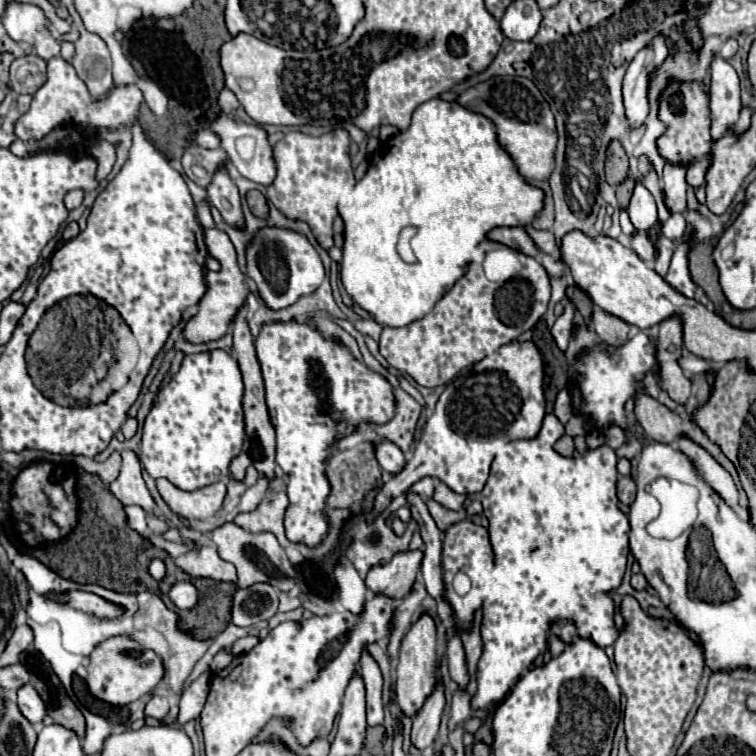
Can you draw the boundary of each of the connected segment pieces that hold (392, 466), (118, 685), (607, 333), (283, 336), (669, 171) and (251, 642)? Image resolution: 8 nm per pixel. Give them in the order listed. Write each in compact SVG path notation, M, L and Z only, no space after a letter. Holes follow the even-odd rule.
M380 438L380 440L374 442L374 450L376 450L376 458L378 458L380 466L386 472L398 474L398 470L402 470L404 454L402 454L402 450L394 442L390 442L386 438Z
M108 638L108 640L100 642L92 650L88 660L90 662L86 668L88 670L86 686L88 686L90 694L112 706L124 706L124 704L130 704L142 696L150 694L154 690L154 686L160 682L160 678L164 676L164 664L160 662L160 658L152 650L144 650L138 642L134 642L130 638ZM134 646L138 646L138 650L142 650L142 658L126 658L126 654L122 654L122 650L134 650Z
M594 308L594 312L592 312L592 326L594 326L596 334L600 336L600 340L606 344L620 346L622 342L628 340L630 326L622 318L616 318L600 308Z
M274 322L262 326L258 338L254 340L256 346L256 356L262 368L264 376L264 386L266 386L266 406L270 412L272 426L276 430L276 462L282 468L284 474L288 474L288 498L290 498L290 508L286 512L286 536L292 542L304 542L306 546L316 546L328 532L328 524L324 518L326 510L326 494L330 492L330 484L326 482L326 464L324 458L328 456L328 446L338 440L338 434L352 434L354 428L368 420L368 422L378 422L384 424L394 416L394 396L392 396L392 386L380 376L374 374L366 368L366 364L358 362L342 344L332 342L324 338L316 328L298 324L298 322ZM318 362L322 366L322 372L328 380L328 400L332 404L334 412L342 412L344 420L334 422L328 414L322 414L320 408L320 394L310 386L310 366Z
M668 162L664 166L664 200L670 212L686 210L686 166Z
M246 636L246 638L236 640L232 644L232 650L234 650L234 654L244 654L244 652L252 650L256 644L258 644L258 636Z

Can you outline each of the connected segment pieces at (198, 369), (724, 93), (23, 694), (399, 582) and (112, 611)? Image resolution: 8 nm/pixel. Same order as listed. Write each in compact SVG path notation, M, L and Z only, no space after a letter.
M218 348L186 354L178 374L158 392L158 402L146 416L140 444L146 472L152 478L166 478L182 490L198 490L226 480L228 466L246 440L242 394L242 374L230 352Z
M716 58L712 62L712 78L710 78L710 92L708 92L708 106L710 106L710 136L712 140L724 138L724 134L736 124L738 114L740 114L740 82L736 70L724 60Z
M30 684L18 688L18 708L30 722L40 722L46 716L46 706Z
M420 550L400 552L390 562L370 568L366 576L366 586L374 594L384 594L392 600L400 600L410 592L412 584L416 582L420 562L422 562Z
M70 590L70 592L60 592L56 596L52 596L56 602L60 602L62 606L74 608L74 610L82 610L88 616L96 618L96 620L114 620L118 616L124 614L124 608L104 600L102 596L96 596L92 592L82 592L82 590Z

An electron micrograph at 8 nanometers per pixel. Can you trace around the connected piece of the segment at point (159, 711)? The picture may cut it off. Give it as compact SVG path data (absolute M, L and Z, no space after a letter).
M152 694L144 712L146 712L146 716L156 718L156 720L164 718L168 714L168 698L160 696L160 694Z

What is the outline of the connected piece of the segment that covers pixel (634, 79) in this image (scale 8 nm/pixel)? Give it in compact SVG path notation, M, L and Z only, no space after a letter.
M656 34L652 42L646 48L642 48L630 62L622 88L626 120L630 122L630 126L640 126L646 120L650 110L648 104L650 78L658 70L658 66L666 60L666 54L668 54L666 38L662 34Z

